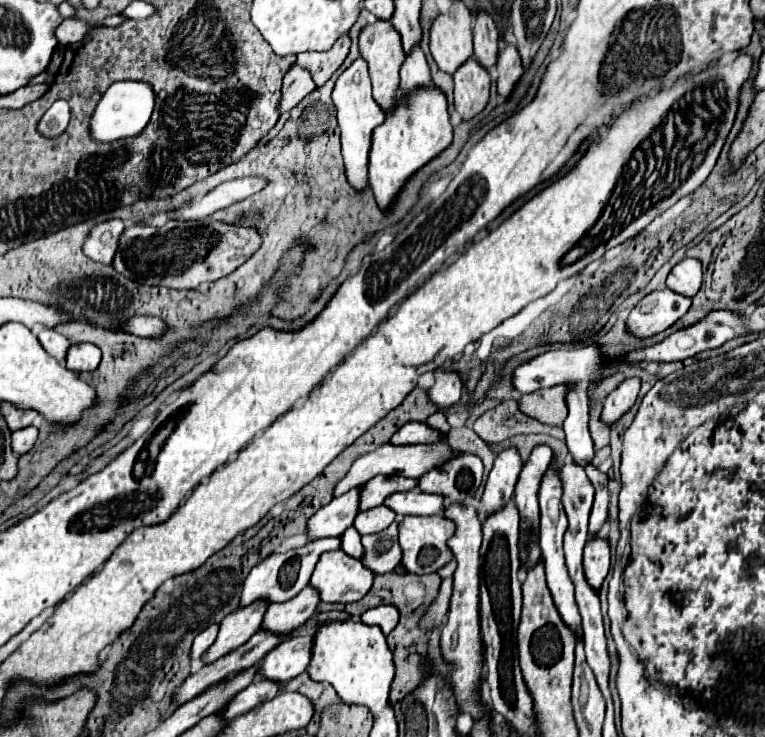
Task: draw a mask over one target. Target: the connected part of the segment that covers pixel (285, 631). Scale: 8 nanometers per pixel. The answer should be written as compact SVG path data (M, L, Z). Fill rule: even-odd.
M306 586L306 590L298 594L298 598L292 598L290 602L282 602L282 604L270 604L260 628L276 636L288 636L296 628L300 628L304 622L308 622L318 602L320 602L318 592Z

